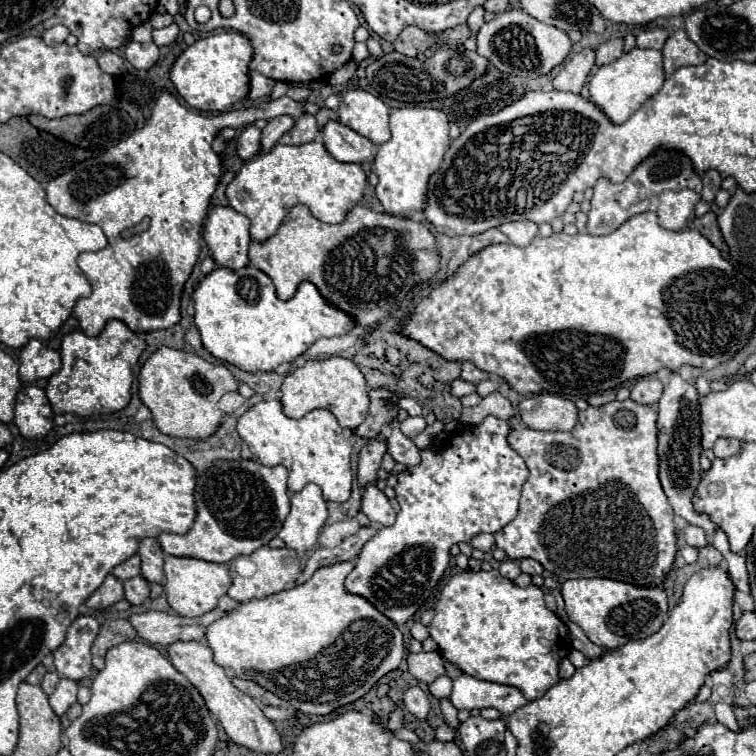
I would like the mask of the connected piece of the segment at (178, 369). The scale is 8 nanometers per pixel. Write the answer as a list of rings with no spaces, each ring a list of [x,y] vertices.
[[[167,346],[159,348],[155,354],[149,356],[149,360],[141,366],[137,380],[139,380],[139,398],[151,410],[155,426],[163,434],[177,436],[177,438],[201,438],[201,440],[209,438],[219,428],[219,424],[225,416],[217,408],[217,402],[221,400],[223,394],[237,390],[237,380],[225,366],[211,364],[211,362],[203,360],[201,356],[197,356],[195,352],[183,352],[183,350],[175,350],[175,348],[167,348]]]

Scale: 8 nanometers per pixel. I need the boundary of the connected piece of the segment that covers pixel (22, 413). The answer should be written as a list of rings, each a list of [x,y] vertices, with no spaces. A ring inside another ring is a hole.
[[[23,384],[17,392],[15,424],[23,438],[41,440],[53,428],[53,410],[45,390],[35,384]]]

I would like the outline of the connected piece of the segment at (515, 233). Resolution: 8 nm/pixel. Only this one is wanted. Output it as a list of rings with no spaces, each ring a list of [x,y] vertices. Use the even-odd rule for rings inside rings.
[[[507,222],[507,224],[499,226],[499,230],[515,246],[527,246],[539,232],[537,224],[533,224],[533,222]]]

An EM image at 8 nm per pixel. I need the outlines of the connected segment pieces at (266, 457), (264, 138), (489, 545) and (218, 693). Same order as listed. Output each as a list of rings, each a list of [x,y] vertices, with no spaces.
[[[261,400],[239,418],[237,432],[261,464],[283,464],[289,470],[289,492],[299,492],[305,484],[313,482],[321,486],[325,500],[345,502],[351,496],[353,476],[349,462],[353,446],[349,438],[343,436],[343,428],[329,410],[317,408],[303,418],[293,420],[285,416],[281,400]]]
[[[279,116],[279,118],[269,120],[269,124],[261,130],[261,150],[259,150],[259,154],[269,152],[269,150],[275,146],[275,142],[279,142],[279,138],[281,138],[287,130],[291,130],[293,122],[295,122],[295,120],[293,120],[291,116]]]
[[[481,532],[481,534],[477,534],[477,536],[471,540],[471,546],[477,548],[477,550],[481,550],[481,552],[491,552],[491,550],[495,548],[495,538],[493,538],[493,534]]]
[[[177,640],[167,646],[167,656],[171,658],[171,664],[181,674],[185,674],[187,680],[201,692],[207,708],[223,724],[223,728],[231,740],[235,740],[237,744],[247,746],[255,752],[261,752],[261,754],[279,754],[283,750],[281,736],[275,730],[275,726],[271,724],[271,720],[263,716],[259,704],[251,696],[247,696],[245,692],[241,692],[239,688],[233,686],[225,668],[221,668],[219,664],[213,664],[213,650],[205,642]]]

